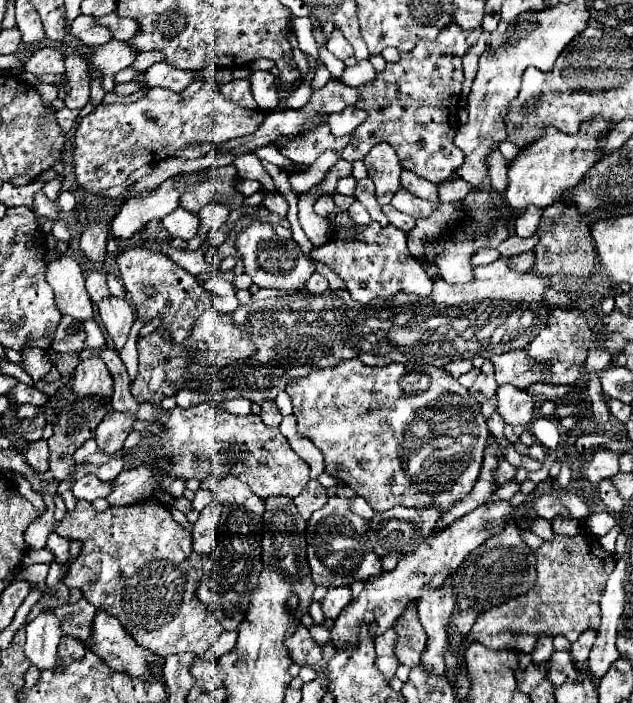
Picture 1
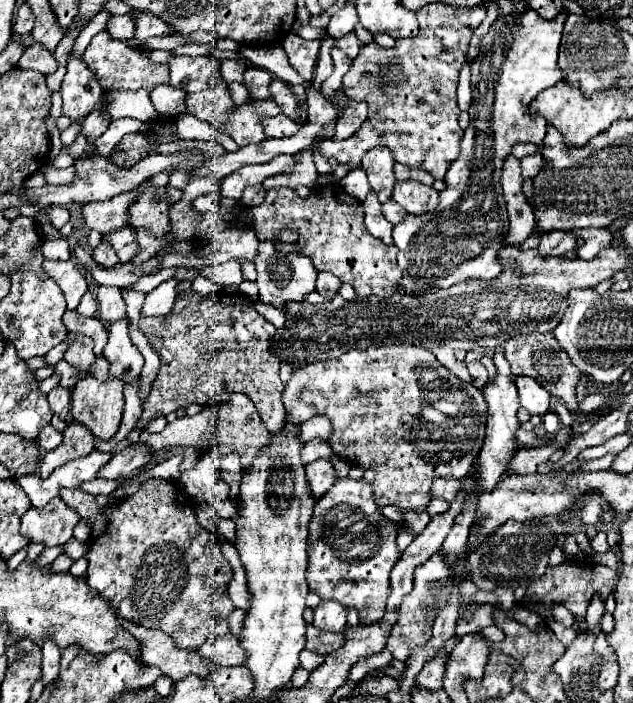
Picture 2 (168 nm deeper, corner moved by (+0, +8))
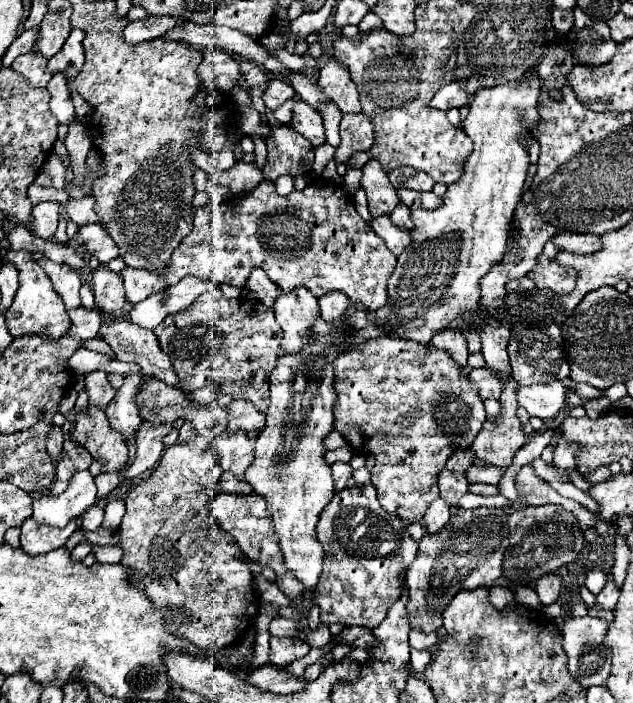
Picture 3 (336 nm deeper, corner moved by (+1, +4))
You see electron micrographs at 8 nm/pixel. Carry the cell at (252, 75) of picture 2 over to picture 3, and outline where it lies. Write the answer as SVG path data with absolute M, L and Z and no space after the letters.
M272 78L272 80L266 82L266 90L264 90L262 100L264 100L266 108L276 110L282 102L290 100L294 94L296 94L296 92L294 92L294 88L292 88L290 84L286 84L284 80L276 80L276 78Z

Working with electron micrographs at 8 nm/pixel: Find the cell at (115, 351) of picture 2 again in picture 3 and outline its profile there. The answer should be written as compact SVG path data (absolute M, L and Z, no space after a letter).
M142 372L126 374L122 388L116 390L116 396L106 406L106 416L108 416L110 424L112 424L112 428L120 430L126 440L142 424L140 408L136 404L136 398L138 398L140 388L142 388L142 378L144 378Z

